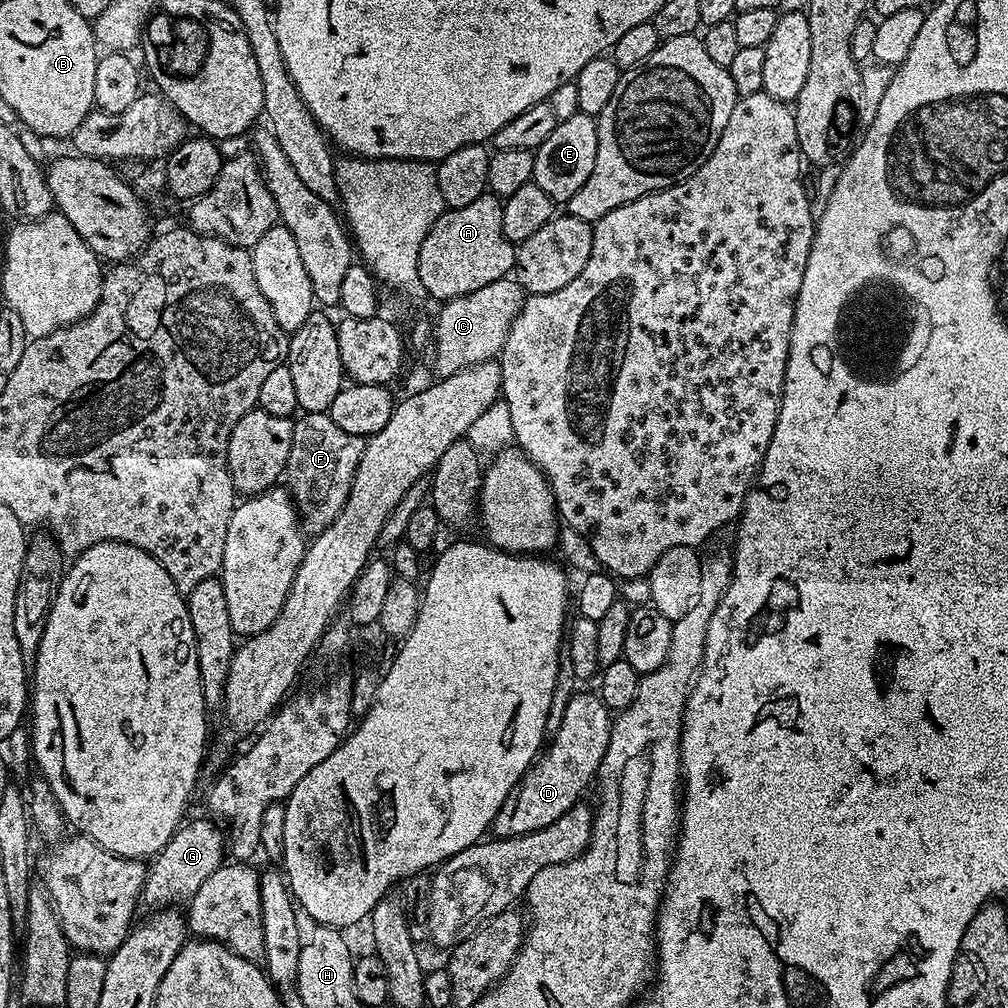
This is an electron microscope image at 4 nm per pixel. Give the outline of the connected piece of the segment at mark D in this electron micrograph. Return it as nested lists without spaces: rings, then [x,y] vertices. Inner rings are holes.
[[[581,690],[571,698],[562,726],[520,781],[514,799],[504,804],[496,815],[495,835],[503,838],[537,832],[542,830],[542,826],[550,826],[550,822],[558,822],[566,810],[581,803],[583,796],[580,795],[587,790],[591,780],[593,783],[597,779],[600,763],[610,742],[613,719],[613,713],[595,691]]]

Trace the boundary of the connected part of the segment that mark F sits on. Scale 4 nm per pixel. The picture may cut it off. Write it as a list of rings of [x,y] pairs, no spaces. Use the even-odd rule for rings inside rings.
[[[305,412],[295,421],[286,469],[286,487],[292,493],[305,533],[320,532],[330,526],[334,518],[338,518],[342,506],[346,506],[365,443],[365,437],[351,436],[346,434],[346,430],[338,430],[327,412]]]

